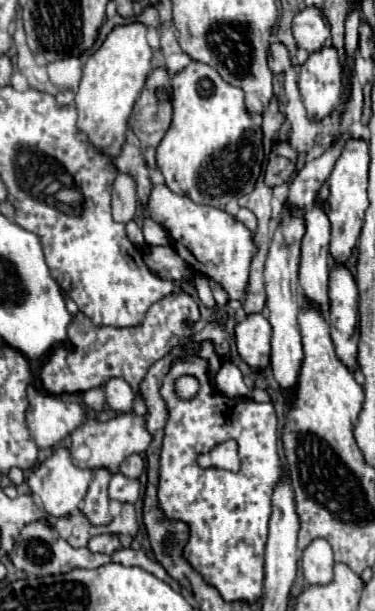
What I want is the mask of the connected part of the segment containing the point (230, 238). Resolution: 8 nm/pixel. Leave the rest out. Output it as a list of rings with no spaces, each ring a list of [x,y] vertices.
[[[153,185],[147,205],[151,219],[159,221],[167,229],[173,241],[171,245],[179,253],[179,257],[187,261],[195,273],[203,273],[211,279],[223,279],[219,283],[229,293],[229,299],[243,301],[249,281],[251,257],[257,247],[253,243],[251,231],[236,219],[239,209],[237,197],[219,209],[209,205],[197,205],[189,197],[173,193],[167,185]]]

